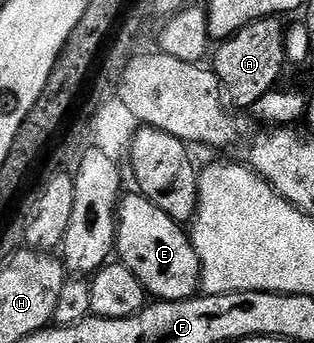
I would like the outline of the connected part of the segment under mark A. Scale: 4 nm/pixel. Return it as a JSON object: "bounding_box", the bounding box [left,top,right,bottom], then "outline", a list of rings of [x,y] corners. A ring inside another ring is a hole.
{"bounding_box":[211,17,287,111],"outline":[[[264,17],[243,27],[233,37],[224,38],[211,57],[211,68],[221,80],[224,96],[241,111],[252,110],[263,95],[278,88],[281,72],[287,69],[285,59],[286,22],[277,17]],[[233,100],[233,101],[232,101]],[[241,108],[241,109],[240,109]]]}

